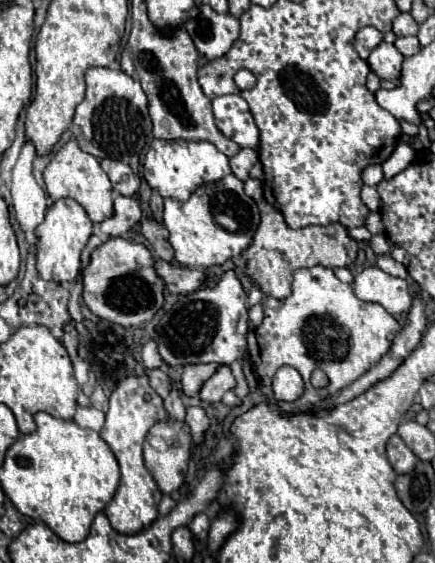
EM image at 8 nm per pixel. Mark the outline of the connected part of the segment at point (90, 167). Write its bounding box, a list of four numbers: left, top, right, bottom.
[43,141,113,223]

